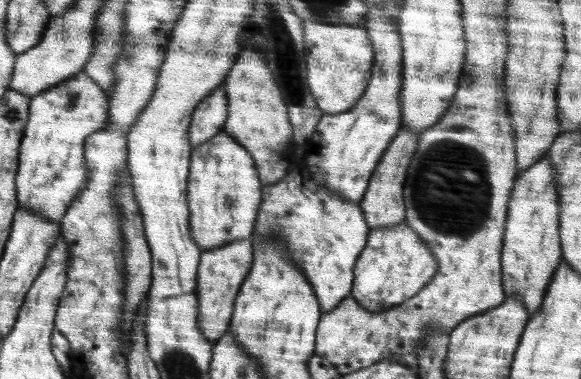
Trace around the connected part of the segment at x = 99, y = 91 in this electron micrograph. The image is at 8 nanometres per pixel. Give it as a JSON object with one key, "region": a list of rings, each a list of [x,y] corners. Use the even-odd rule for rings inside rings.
{"region":[[[83,70],[73,79],[68,79],[60,86],[50,88],[33,97],[31,120],[28,122],[27,135],[24,136],[21,148],[21,167],[18,177],[21,209],[42,214],[44,219],[58,221],[62,224],[74,200],[86,189],[92,176],[87,159],[88,138],[112,124],[112,105],[109,96],[106,90],[86,70]]]}

